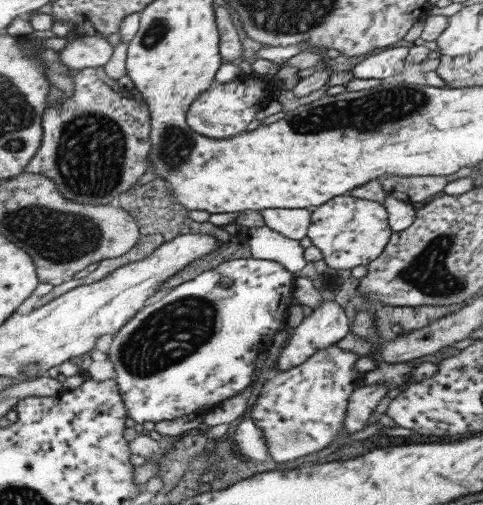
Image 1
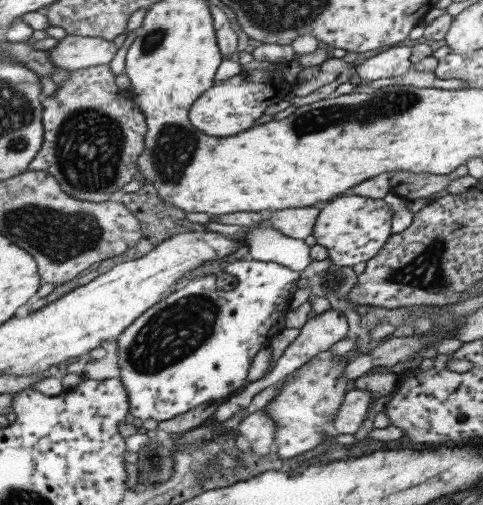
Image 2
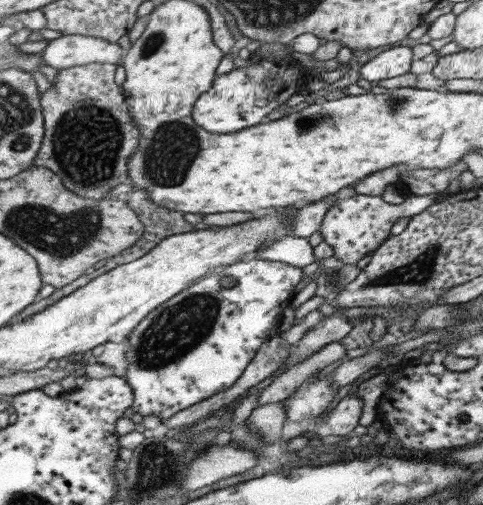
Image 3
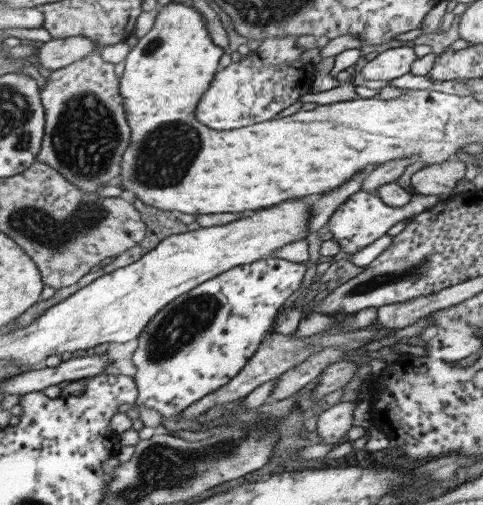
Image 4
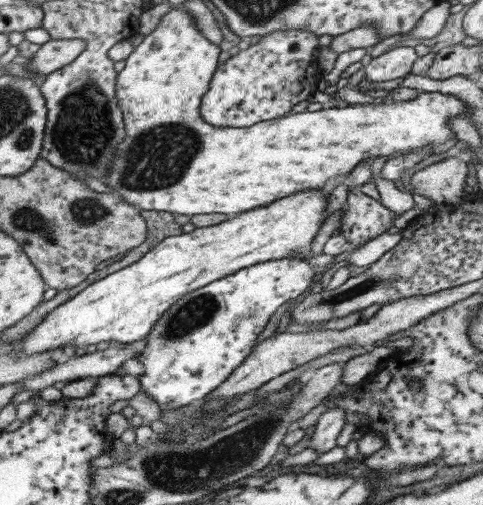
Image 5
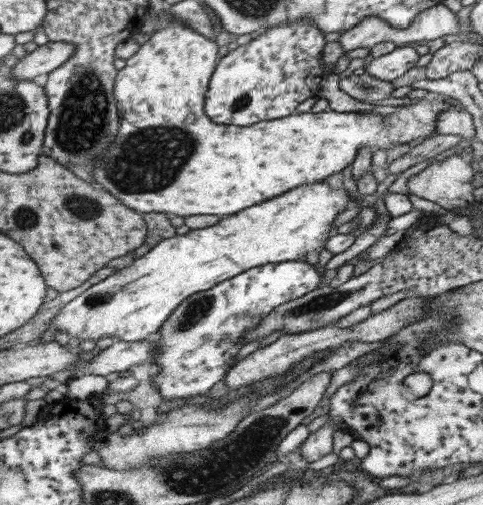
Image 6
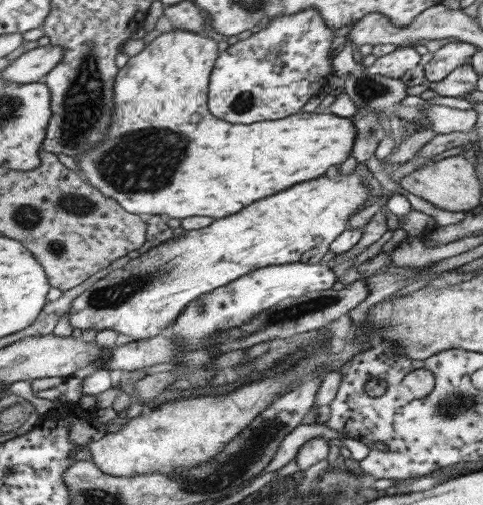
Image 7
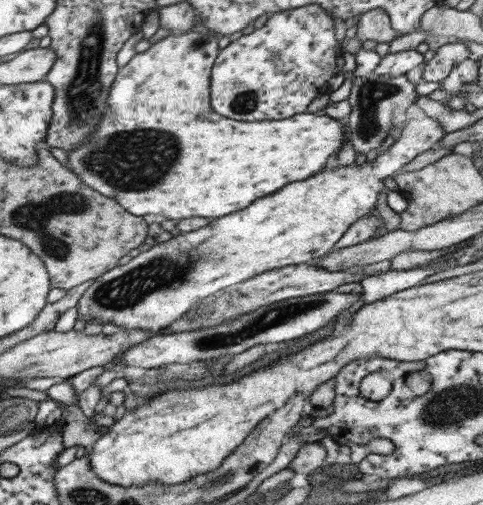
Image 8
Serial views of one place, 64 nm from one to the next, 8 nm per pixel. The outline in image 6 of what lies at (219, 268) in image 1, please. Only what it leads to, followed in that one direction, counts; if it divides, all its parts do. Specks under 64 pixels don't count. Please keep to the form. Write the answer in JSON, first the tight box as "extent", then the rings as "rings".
{"extent":[151,262,323,400],"rings":[[[273,262],[244,270],[207,290],[183,298],[157,328],[160,338],[156,343],[158,354],[153,362],[161,366],[161,371],[151,379],[161,400],[207,393],[233,366],[235,361],[231,357],[243,346],[240,344],[243,333],[281,303],[323,287],[323,271],[306,262]]]}

